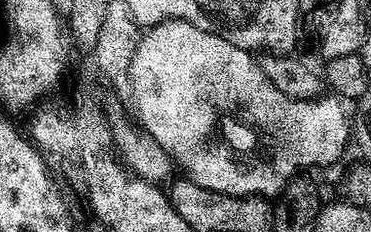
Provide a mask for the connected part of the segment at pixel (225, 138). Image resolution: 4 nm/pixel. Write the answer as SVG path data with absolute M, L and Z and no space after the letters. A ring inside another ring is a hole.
M163 21L141 36L133 57L130 87L131 83L136 111L144 124L143 132L158 142L201 190L218 191L231 197L272 199L275 193L283 194L299 169L337 164L352 133L345 102L339 96L321 95L310 101L294 101L266 79L249 50L239 49L234 43L185 21Z

